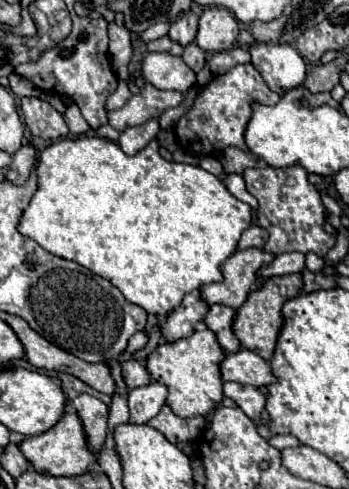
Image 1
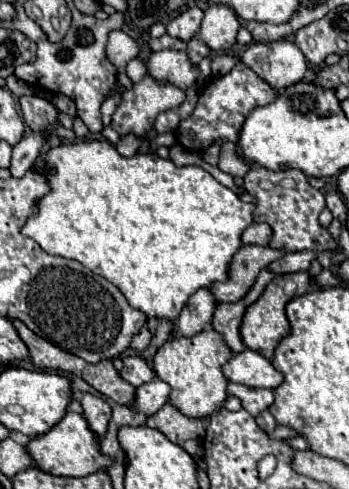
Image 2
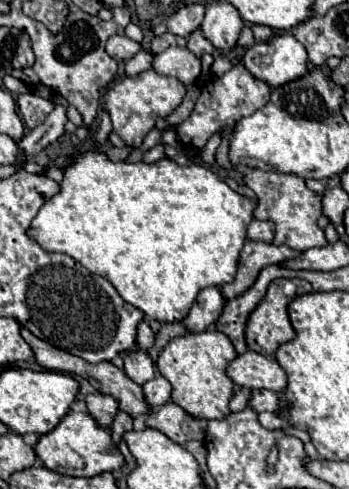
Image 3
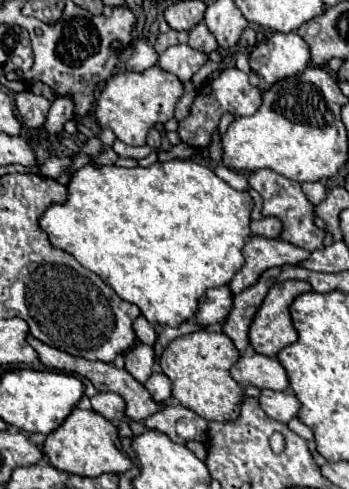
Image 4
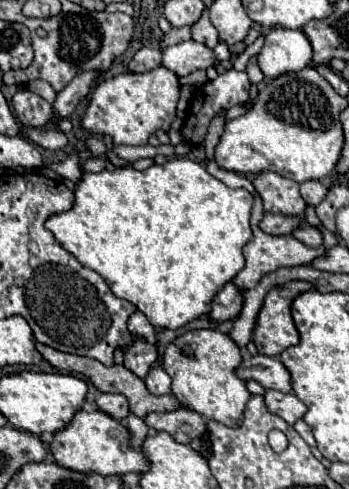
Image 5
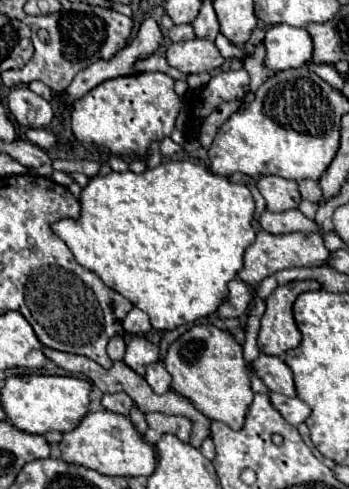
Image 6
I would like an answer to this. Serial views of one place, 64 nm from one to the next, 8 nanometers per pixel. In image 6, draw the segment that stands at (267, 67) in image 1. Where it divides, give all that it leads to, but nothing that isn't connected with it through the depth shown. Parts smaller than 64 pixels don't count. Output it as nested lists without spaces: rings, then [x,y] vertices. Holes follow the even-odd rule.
[[[288,24],[272,26],[266,32],[264,46],[264,66],[270,72],[302,68],[312,60],[312,38],[306,28],[294,28]]]

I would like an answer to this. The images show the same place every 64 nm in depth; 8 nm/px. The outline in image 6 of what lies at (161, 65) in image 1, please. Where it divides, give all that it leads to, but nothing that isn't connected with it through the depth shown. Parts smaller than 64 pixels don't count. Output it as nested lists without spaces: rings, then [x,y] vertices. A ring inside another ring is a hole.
[[[186,40],[180,44],[170,44],[166,50],[166,60],[172,68],[184,74],[212,72],[224,64],[218,48],[210,40]]]

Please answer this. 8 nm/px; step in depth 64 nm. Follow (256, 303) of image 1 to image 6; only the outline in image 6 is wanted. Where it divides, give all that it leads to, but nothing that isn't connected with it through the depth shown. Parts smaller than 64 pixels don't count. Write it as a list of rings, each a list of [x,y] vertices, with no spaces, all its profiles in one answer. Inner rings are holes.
[[[314,280],[288,282],[266,298],[266,312],[260,320],[258,332],[260,352],[268,356],[284,356],[286,350],[300,344],[300,330],[292,318],[292,304],[298,294],[308,290],[320,290],[320,284]]]

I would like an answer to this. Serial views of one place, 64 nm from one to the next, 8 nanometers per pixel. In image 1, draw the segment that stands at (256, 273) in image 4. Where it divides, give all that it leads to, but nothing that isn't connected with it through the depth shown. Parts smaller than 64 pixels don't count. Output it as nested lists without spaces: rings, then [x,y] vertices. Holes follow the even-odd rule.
[[[258,248],[234,252],[220,266],[224,280],[218,284],[206,284],[204,288],[200,288],[202,300],[208,306],[222,304],[222,306],[238,310],[256,282],[256,270],[262,264],[268,264],[272,258],[274,258],[274,254],[268,254]]]

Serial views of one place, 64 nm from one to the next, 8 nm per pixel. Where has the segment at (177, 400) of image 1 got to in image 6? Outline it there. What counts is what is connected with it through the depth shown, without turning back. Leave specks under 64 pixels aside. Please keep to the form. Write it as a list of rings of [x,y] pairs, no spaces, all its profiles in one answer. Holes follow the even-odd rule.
[[[212,324],[190,328],[186,334],[182,334],[176,342],[170,344],[168,354],[164,358],[164,366],[172,376],[172,390],[178,396],[184,396],[186,400],[190,400],[194,404],[194,408],[200,410],[210,420],[220,420],[226,426],[230,426],[232,430],[242,428],[244,418],[246,418],[246,408],[250,406],[254,392],[250,390],[248,368],[246,368],[246,362],[242,358],[242,346],[234,340],[234,336],[230,332],[224,332]]]

